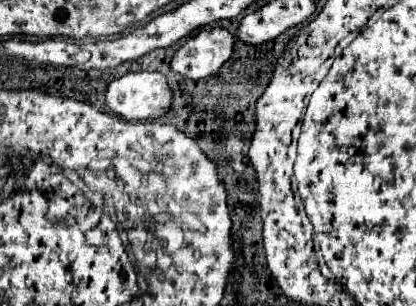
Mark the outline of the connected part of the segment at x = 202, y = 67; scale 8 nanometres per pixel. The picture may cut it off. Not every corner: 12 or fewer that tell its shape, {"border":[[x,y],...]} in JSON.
{"border":[[203,28],[175,52],[171,72],[207,78],[231,58],[233,34]]}

